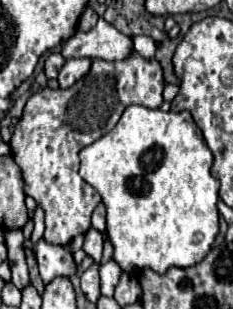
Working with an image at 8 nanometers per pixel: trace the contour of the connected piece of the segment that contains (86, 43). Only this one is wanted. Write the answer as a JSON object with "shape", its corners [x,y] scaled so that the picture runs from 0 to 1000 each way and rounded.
{"shape":[[[425,55],[391,100],[330,100],[313,120],[296,120],[262,159],[279,191],[425,184],[451,197],[502,197],[554,184],[554,172],[571,172],[571,126],[502,100],[442,55]]]}

